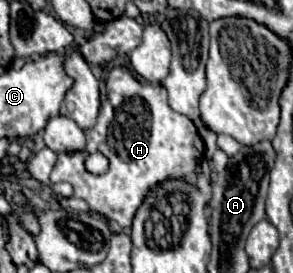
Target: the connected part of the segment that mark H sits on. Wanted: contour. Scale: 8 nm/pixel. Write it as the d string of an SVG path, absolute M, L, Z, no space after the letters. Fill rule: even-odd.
M114 67L108 73L106 99L96 125L84 131L86 147L82 151L58 153L50 181L68 181L74 187L74 197L84 199L92 213L116 221L120 227L130 227L154 185L182 179L196 187L196 167L204 157L204 143L194 123L168 107L166 89L162 85L140 83L126 67ZM92 151L102 151L110 159L110 167L104 175L96 177L84 169L84 159Z

